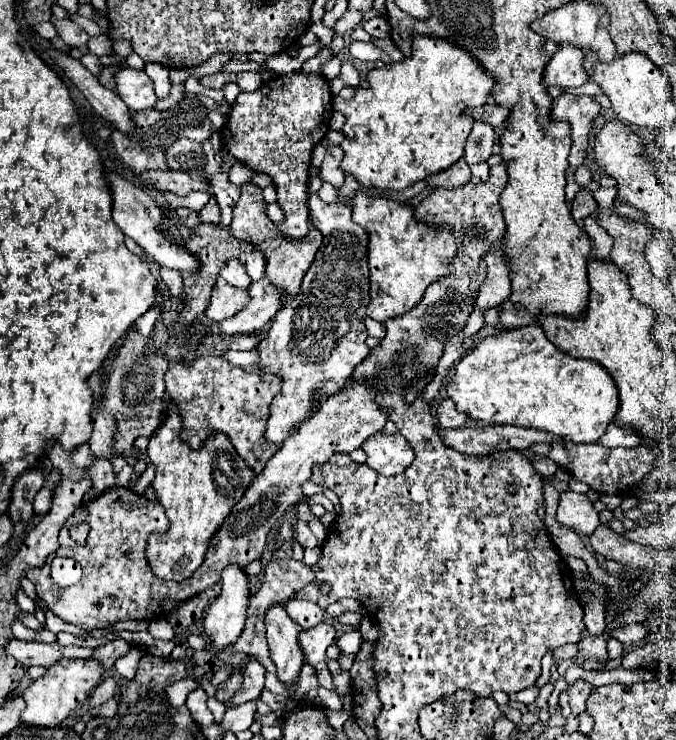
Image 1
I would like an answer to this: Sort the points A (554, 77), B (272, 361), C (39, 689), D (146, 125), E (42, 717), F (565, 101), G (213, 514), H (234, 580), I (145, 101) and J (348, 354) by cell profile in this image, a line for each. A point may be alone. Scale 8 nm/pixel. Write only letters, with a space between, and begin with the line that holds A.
A
B J
C E
D
F
G
H
I

